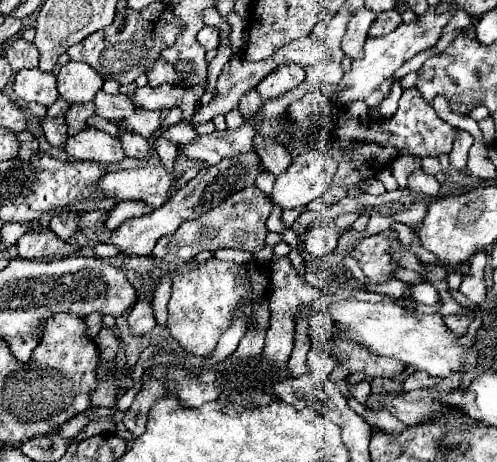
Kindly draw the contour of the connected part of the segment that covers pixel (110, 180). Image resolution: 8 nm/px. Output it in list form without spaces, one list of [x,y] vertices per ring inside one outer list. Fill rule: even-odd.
[[[148,164],[136,170],[108,172],[100,180],[100,188],[110,198],[144,200],[146,204],[160,208],[170,198],[176,180],[178,176],[166,170],[162,164]]]

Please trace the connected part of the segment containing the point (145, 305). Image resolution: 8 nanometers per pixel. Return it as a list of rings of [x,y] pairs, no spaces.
[[[142,298],[138,300],[130,314],[128,314],[128,330],[132,336],[144,336],[148,334],[152,328],[156,326],[156,318],[154,318],[154,312],[152,312],[152,304],[150,300]]]

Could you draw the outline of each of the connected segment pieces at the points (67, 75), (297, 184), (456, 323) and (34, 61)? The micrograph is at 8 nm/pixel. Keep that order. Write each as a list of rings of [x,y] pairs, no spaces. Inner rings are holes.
[[[68,62],[58,72],[58,92],[60,96],[74,102],[92,102],[96,92],[102,90],[104,80],[84,62]]]
[[[304,152],[304,156],[298,156],[292,162],[288,172],[284,172],[282,176],[276,178],[272,200],[276,204],[280,204],[282,210],[306,206],[306,204],[310,204],[314,198],[322,196],[330,188],[334,172],[336,172],[336,160],[332,160],[332,156],[328,156],[328,152]]]
[[[444,316],[444,324],[448,324],[448,328],[452,328],[452,332],[460,332],[462,336],[468,332],[470,322],[472,322],[472,318],[468,318],[468,316]]]
[[[22,36],[12,38],[8,46],[4,48],[4,58],[12,68],[18,72],[22,68],[36,68],[38,66],[38,50],[34,44],[26,42]]]

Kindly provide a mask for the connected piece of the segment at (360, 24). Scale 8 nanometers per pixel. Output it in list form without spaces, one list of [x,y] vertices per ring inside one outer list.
[[[362,8],[356,16],[352,16],[352,20],[348,22],[346,34],[342,38],[342,52],[352,58],[352,60],[360,60],[360,56],[364,54],[364,42],[366,42],[366,30],[370,28],[370,24],[374,22],[376,14]]]

